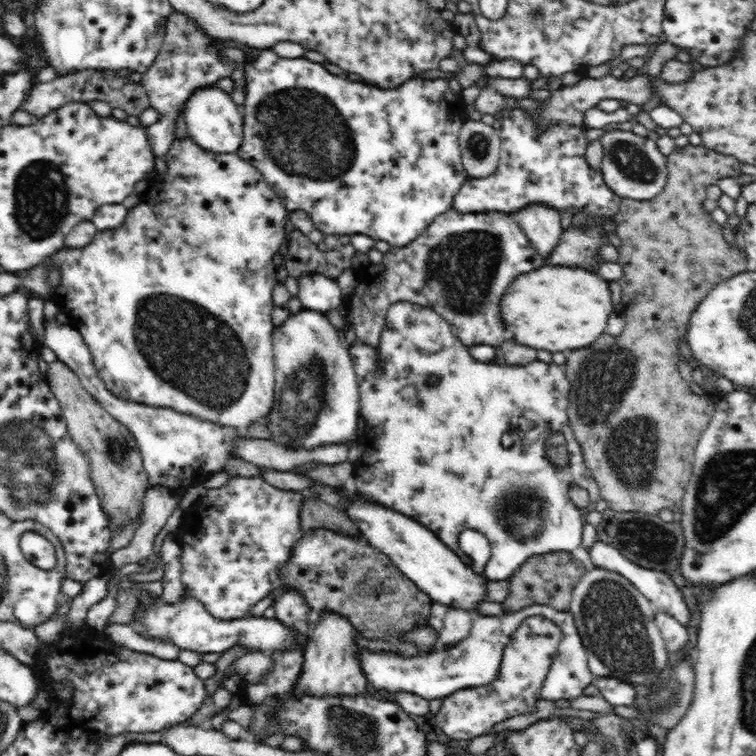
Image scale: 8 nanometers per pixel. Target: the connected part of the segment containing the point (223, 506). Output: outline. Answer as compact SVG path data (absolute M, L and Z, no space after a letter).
M240 476L232 477L219 488L208 490L201 500L197 500L189 506L185 518L186 528L181 532L174 533L174 537L182 547L182 554L180 554L180 578L182 579L183 588L190 589L192 595L206 607L206 610L220 620L234 620L245 617L250 614L249 610L254 604L260 602L260 600L268 596L274 589L285 590L279 572L282 570L284 563L290 558L291 548L304 535L304 529L301 528L299 517L304 494L302 491L280 490L260 477L249 478Z

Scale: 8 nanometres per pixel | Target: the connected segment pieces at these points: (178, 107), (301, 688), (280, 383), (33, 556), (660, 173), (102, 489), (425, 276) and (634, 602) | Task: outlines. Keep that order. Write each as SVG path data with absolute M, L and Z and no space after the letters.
M178 11L170 14L165 26L164 40L152 66L142 73L140 83L144 85L150 107L160 113L160 120L145 127L155 158L164 158L175 139L176 118L182 114L183 106L191 94L200 88L212 86L221 78L230 77L238 66L227 60L220 48L219 38L206 34L195 20Z
M335 612L311 613L315 628L306 642L303 652L303 670L298 679L296 697L356 697L366 694L367 680L362 670L356 643L359 633L348 618Z
M301 308L273 332L275 402L267 416L271 441L312 450L356 437L360 393L353 362L325 313Z
M36 532L22 534L19 542L23 555L42 570L52 570L56 566L56 549L54 545Z
M612 129L606 131L600 142L603 158L600 171L604 182L621 199L648 201L655 198L667 182L667 157L662 155L656 141L636 135L633 131Z
M60 360L50 363L46 377L61 406L61 415L66 421L70 437L88 457L91 480L102 509L112 521L112 529L116 531L123 528L142 513L142 497L151 486L132 433L96 401L66 363Z
M448 210L412 243L391 246L380 263L354 270L357 285L346 301L356 337L366 345L378 345L385 314L400 301L435 310L468 348L472 344L498 346L504 340L502 332L506 332L500 318L502 296L520 274L536 270L542 262L512 216Z
M594 567L587 570L576 583L571 594L569 613L572 614L587 654L589 669L596 678L618 678L626 680L633 687L638 684L650 688L658 686L664 670L668 670L668 650L655 621L656 607L632 582L620 573Z

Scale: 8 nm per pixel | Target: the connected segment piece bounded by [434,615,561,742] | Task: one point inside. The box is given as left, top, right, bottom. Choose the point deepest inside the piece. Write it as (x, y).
(531, 649)

